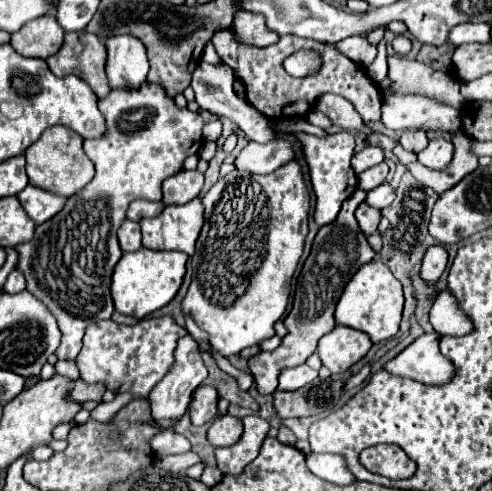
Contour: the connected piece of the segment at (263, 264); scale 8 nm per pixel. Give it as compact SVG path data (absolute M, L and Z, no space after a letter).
M290 161L268 175L232 171L218 179L218 183L204 195L202 203L206 209L204 227L192 257L192 283L182 301L182 311L190 313L198 327L208 333L214 351L230 357L276 335L274 323L286 311L290 281L302 257L308 233L308 189L300 163Z

